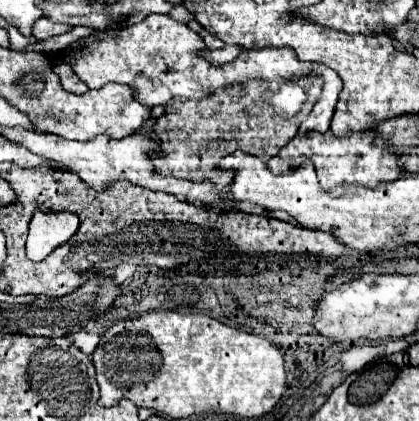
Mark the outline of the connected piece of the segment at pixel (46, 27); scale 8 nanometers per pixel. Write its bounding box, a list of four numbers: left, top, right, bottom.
[32,16,70,40]

